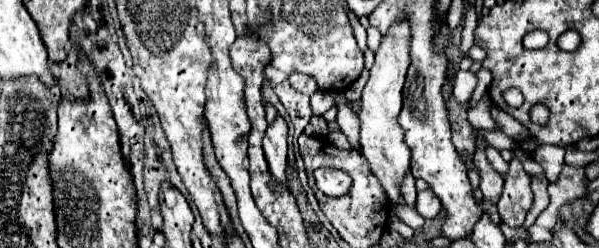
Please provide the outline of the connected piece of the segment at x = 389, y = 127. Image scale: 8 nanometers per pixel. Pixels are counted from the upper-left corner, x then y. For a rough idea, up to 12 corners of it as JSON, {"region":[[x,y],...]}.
{"region":[[410,24],[388,28],[362,92],[360,146],[392,204],[410,168],[398,124]]}

